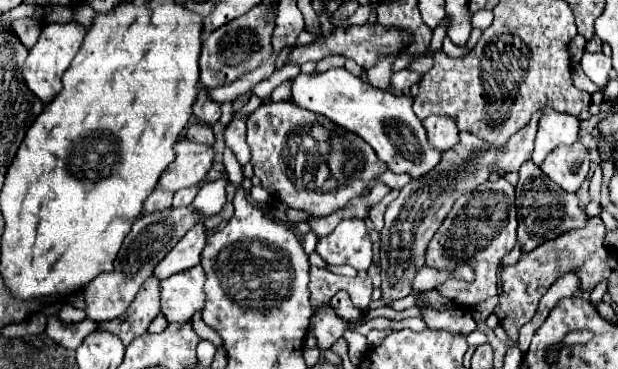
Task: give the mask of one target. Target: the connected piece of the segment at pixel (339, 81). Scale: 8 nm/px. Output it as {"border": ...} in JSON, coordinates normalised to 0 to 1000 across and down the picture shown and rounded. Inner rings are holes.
{"border":[[[531,187],[524,198],[485,198],[469,225],[472,263],[469,279],[515,306],[537,333],[586,371],[638,469],[663,469],[667,480],[683,480],[702,458],[715,415],[706,415],[689,382],[689,355],[683,328],[670,312],[660,257],[638,257],[589,225],[583,209],[553,187]]]}

